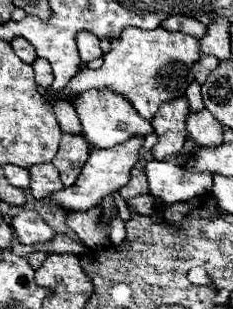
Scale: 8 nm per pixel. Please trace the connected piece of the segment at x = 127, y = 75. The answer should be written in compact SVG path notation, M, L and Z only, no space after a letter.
M126 27L118 37L112 39L110 51L102 55L104 65L100 69L82 69L78 71L70 85L60 91L64 97L86 93L90 89L102 91L110 89L126 97L138 115L146 121L152 121L158 107L170 99L184 97L186 87L194 79L192 63L200 57L198 41L184 33L170 33L162 27L154 31L144 31L138 27Z

